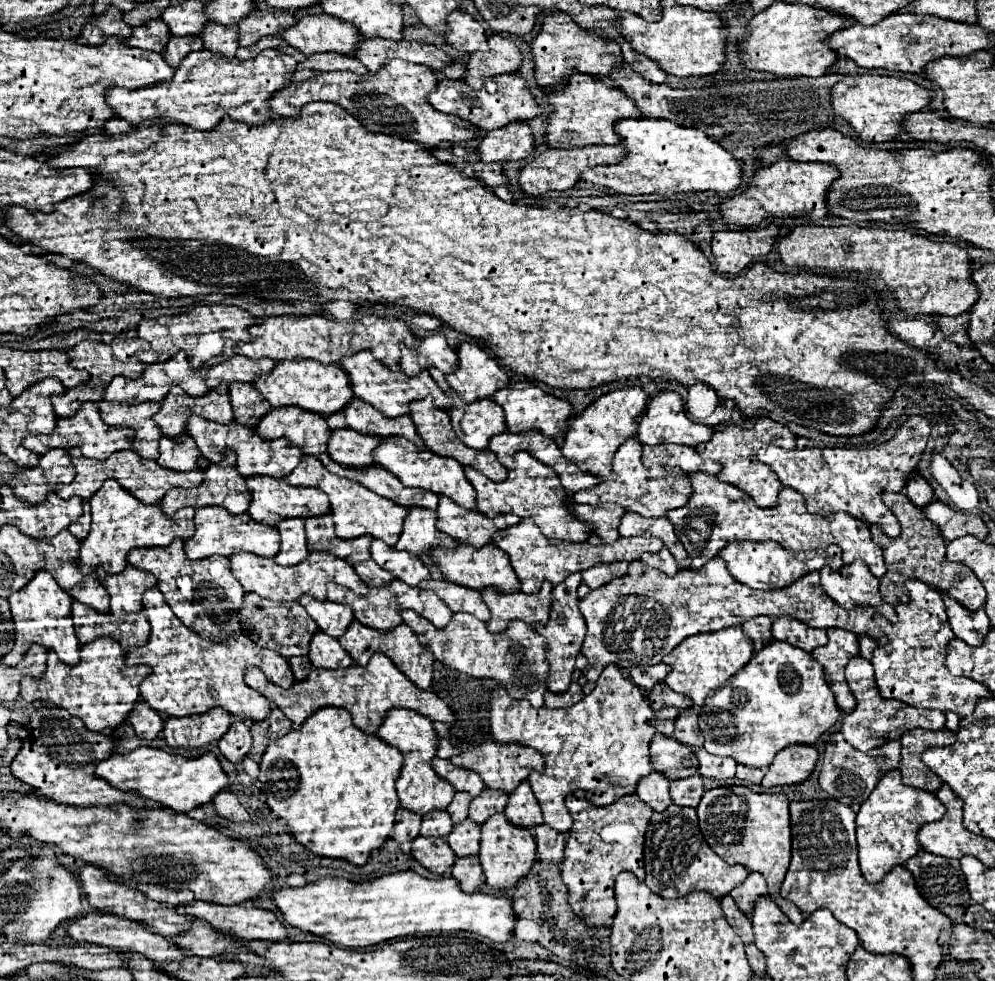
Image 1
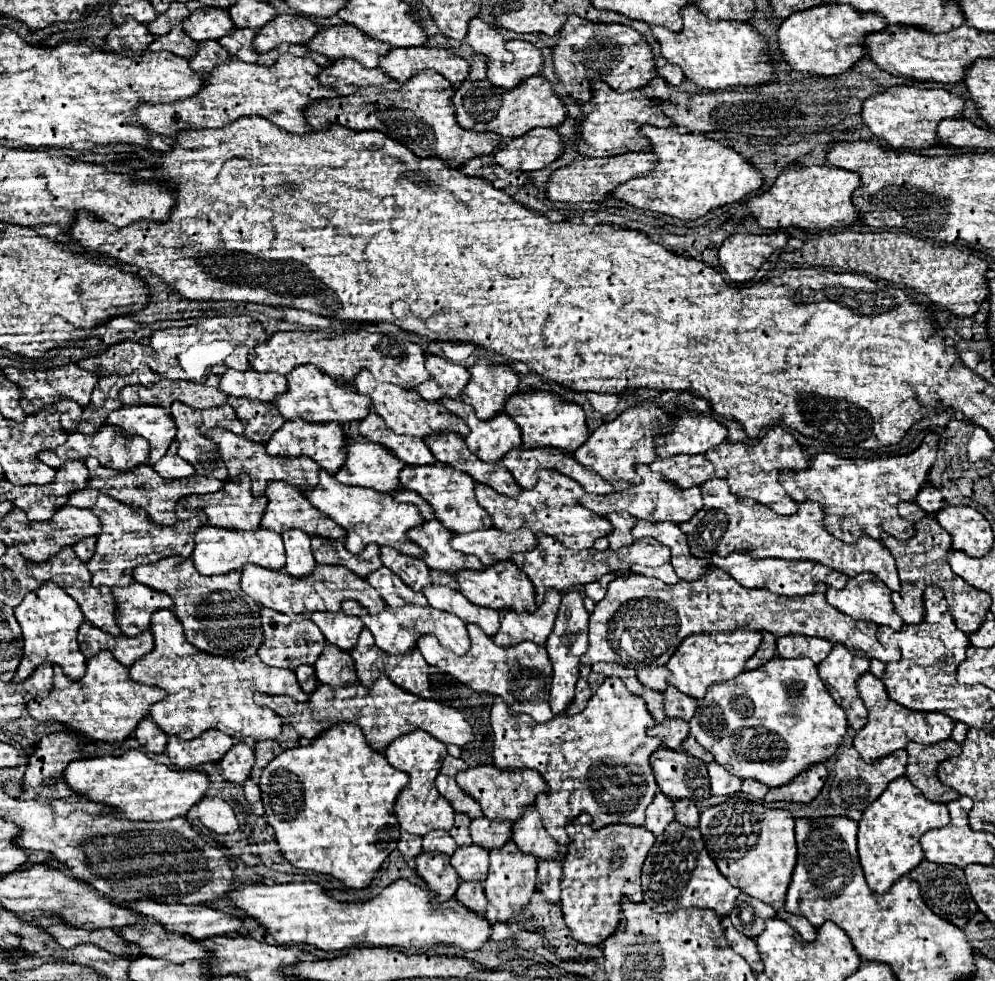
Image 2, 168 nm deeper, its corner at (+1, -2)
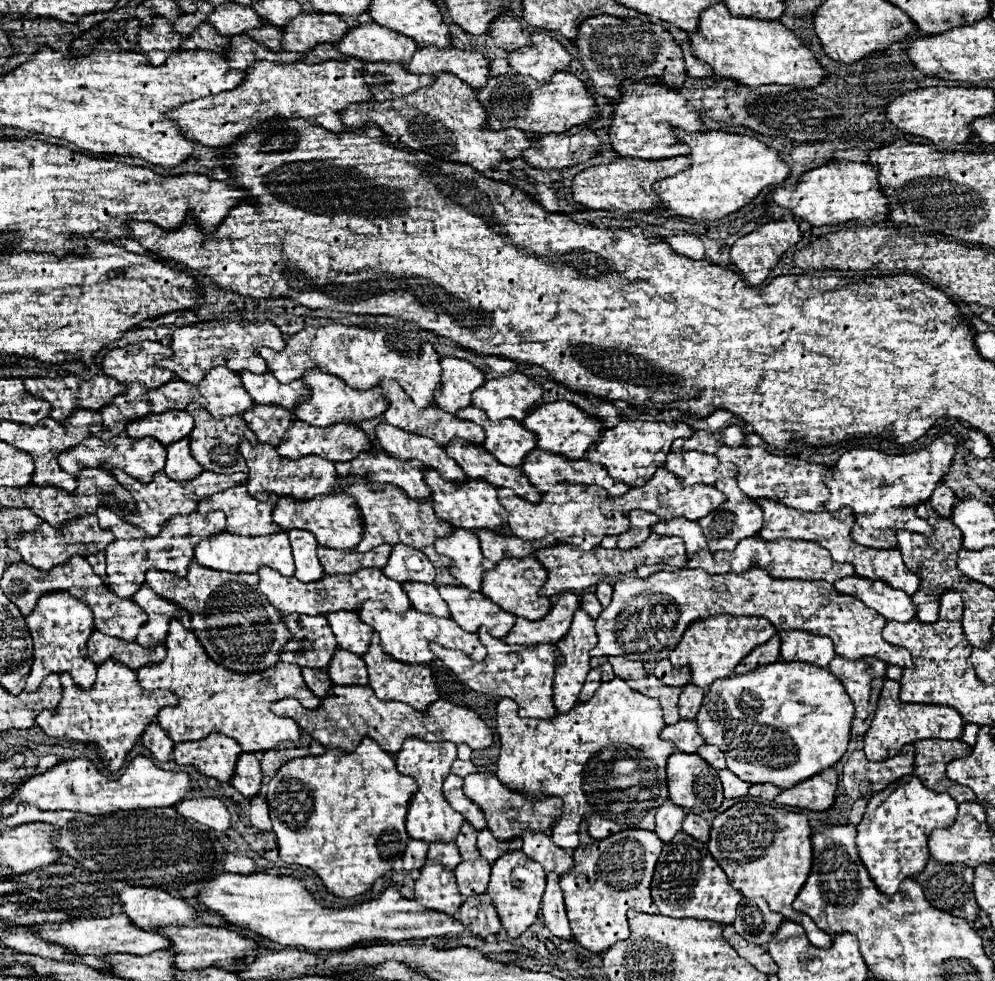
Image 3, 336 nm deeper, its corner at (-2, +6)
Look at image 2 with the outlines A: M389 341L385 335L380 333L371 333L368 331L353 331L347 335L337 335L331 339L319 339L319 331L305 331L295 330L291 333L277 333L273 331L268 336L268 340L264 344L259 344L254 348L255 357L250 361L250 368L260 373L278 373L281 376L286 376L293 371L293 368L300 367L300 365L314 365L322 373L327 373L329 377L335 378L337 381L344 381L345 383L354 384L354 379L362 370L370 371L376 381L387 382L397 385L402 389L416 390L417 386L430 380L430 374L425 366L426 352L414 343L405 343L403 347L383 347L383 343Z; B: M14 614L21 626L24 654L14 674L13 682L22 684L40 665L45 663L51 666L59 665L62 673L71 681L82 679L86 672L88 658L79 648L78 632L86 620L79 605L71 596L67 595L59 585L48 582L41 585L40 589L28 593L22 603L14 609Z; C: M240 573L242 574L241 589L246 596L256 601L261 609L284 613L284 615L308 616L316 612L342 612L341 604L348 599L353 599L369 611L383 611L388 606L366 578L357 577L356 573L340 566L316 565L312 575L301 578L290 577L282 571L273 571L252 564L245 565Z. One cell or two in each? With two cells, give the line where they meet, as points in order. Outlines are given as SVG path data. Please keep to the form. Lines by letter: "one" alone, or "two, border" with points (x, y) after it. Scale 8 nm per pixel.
A: one
B: one
C: one

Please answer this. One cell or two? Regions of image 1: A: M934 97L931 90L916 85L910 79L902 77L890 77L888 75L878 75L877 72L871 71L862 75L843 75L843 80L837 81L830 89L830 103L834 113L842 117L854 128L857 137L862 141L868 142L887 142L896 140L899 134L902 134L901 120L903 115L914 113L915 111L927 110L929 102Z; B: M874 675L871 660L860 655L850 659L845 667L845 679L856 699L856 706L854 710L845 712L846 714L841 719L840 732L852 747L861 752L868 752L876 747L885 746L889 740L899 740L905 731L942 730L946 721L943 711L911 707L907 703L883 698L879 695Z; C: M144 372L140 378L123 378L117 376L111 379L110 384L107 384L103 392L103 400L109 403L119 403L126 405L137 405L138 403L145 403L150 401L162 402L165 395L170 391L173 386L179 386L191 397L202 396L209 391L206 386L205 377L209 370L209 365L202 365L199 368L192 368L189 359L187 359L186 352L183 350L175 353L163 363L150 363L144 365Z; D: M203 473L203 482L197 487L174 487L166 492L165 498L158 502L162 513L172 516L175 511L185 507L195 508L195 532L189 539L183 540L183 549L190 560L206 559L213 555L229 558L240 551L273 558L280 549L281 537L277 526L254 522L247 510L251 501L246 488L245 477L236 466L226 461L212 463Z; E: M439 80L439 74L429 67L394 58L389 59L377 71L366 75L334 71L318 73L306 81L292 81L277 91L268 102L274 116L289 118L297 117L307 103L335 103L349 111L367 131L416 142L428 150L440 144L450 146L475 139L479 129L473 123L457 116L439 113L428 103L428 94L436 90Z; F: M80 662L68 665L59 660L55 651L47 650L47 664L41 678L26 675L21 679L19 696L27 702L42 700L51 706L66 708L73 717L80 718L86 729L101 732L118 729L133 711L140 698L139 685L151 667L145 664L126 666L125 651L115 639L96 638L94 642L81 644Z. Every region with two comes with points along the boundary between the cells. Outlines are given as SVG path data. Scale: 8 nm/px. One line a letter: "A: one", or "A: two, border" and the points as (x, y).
A: one
B: one
C: one
D: two, border (195, 508), (202, 505), (219, 505), (232, 514), (246, 514)
E: one
F: one

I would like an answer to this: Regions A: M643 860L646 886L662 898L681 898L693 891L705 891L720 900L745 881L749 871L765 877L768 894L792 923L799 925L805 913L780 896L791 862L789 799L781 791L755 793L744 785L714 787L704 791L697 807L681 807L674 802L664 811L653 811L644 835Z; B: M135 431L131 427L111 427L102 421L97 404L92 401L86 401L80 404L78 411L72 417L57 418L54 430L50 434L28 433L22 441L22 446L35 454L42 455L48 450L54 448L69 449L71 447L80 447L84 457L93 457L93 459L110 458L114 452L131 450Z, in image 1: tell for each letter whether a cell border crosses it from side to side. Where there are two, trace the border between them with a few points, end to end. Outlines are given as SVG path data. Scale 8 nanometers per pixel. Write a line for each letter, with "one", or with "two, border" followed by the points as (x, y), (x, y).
A: two, border (695, 807), (699, 830), (705, 842), (730, 865), (741, 863), (749, 870)
B: one

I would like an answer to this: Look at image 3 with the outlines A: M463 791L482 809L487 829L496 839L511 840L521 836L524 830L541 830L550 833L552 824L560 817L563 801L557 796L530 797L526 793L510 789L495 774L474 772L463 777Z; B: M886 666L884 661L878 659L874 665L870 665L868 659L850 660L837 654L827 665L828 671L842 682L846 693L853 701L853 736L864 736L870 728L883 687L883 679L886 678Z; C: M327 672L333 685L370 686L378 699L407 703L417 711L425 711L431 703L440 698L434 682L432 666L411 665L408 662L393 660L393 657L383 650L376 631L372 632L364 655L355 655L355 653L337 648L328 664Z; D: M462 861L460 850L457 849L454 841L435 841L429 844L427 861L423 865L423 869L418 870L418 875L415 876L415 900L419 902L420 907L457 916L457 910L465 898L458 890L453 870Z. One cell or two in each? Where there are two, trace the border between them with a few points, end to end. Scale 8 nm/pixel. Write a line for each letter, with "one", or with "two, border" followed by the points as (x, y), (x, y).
A: one
B: one
C: two, border (361, 655), (361, 659), (366, 667), (367, 685)
D: two, border (427, 858), (437, 860), (452, 870)

